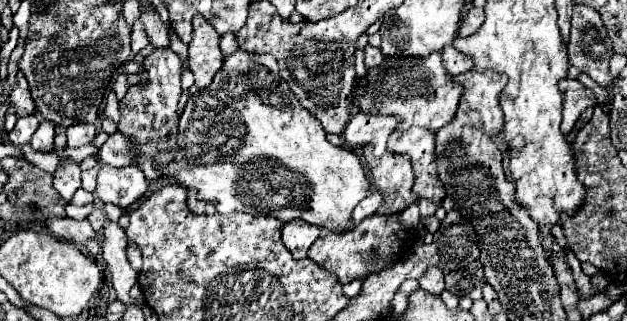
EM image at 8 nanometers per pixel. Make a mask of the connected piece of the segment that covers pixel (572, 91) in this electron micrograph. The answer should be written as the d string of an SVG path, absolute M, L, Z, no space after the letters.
M563 79L559 83L561 91L565 93L565 107L563 107L563 121L561 121L561 133L569 135L579 119L579 115L587 107L595 107L597 99L591 89L587 89L581 81L577 79Z

